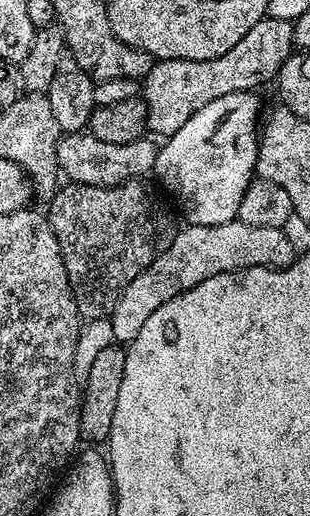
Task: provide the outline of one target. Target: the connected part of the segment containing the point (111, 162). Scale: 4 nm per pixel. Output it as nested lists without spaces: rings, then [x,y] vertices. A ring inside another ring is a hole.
[[[91,132],[64,134],[56,145],[56,164],[61,175],[69,183],[81,182],[87,186],[120,186],[124,182],[143,179],[143,174],[151,175],[156,168],[157,143],[145,136],[130,144],[110,144],[98,140]]]

